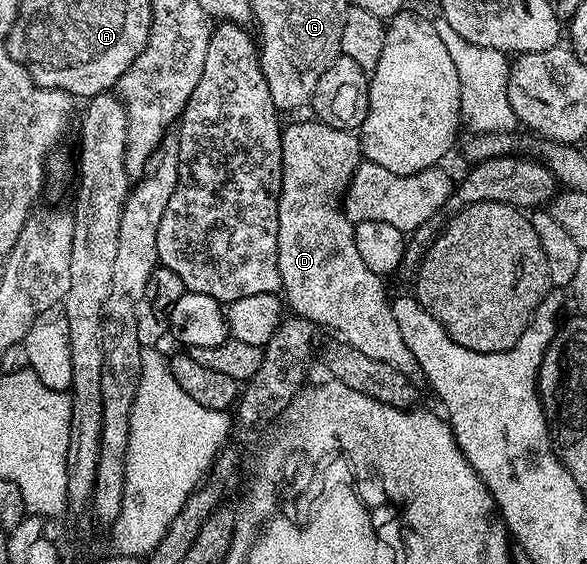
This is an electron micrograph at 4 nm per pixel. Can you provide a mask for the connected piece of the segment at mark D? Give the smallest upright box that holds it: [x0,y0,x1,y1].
[278,121,422,381]

